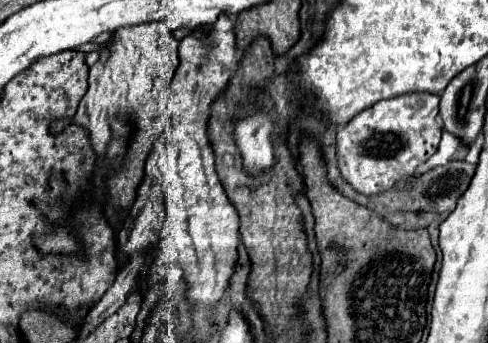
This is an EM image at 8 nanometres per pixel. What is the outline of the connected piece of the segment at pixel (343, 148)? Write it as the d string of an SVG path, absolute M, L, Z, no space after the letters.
M414 93L414 95L400 95L394 99L386 99L382 103L374 103L374 107L358 113L346 127L338 129L336 135L336 163L342 179L350 183L362 195L374 195L388 191L398 179L414 175L416 167L428 161L440 143L442 123L438 121L438 95L430 93Z

